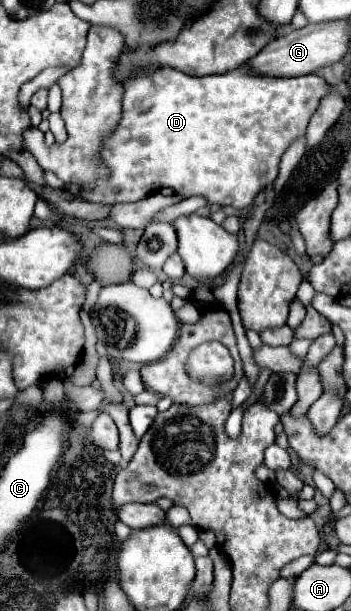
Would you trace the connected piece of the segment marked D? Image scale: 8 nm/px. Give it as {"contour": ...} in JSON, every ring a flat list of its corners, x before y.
{"contour":[[245,64,230,70,226,74,218,74,218,76,202,76,202,78,194,78,188,74,182,74,174,68,158,68,154,72,138,72,134,76,130,76,124,84,124,112,122,112,122,120,118,124,118,128,110,134,110,138,106,140,106,148,102,150,102,158,106,162,106,166,112,170,112,178,110,180,102,180,94,190,84,190,84,196,90,202,102,202,102,204,116,204,116,202,136,202,142,200,146,196,150,196,152,192,158,192,164,186,174,188,176,192,182,192,184,196,204,196,208,198,212,204,218,206,232,206,236,210,248,208,254,204,254,198,258,196,258,192,262,192,268,184,272,184,278,176,278,164,282,154,286,152,286,148,298,138,306,134,306,126,310,116,316,112,320,100,332,90,332,86,318,74,308,74,308,76,296,76,296,78,272,78,272,76,262,76,262,74,254,74]]}

